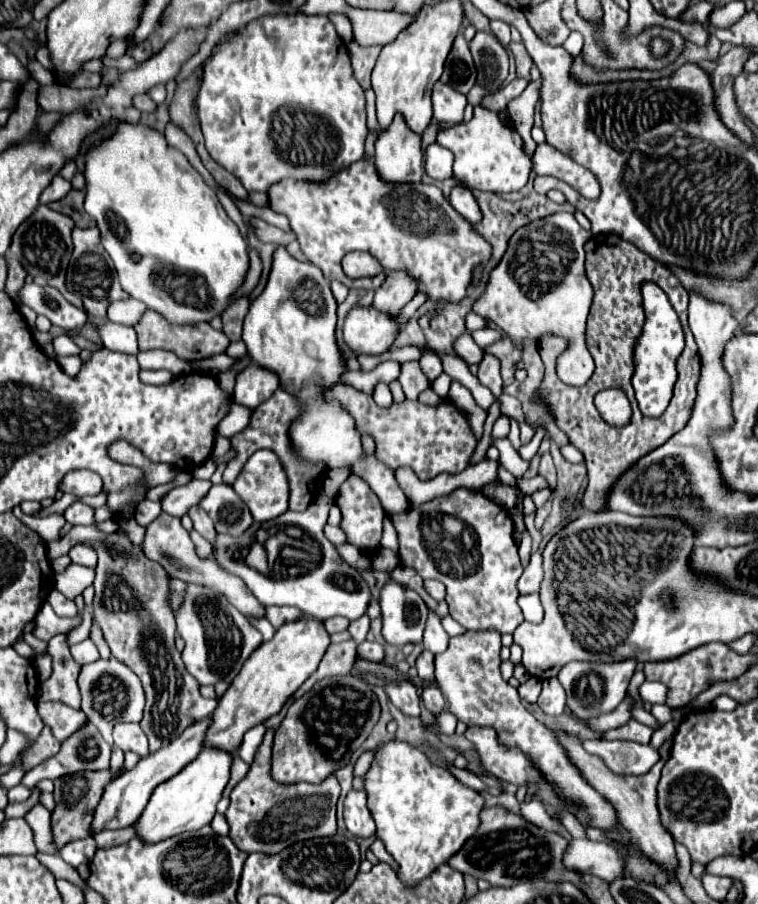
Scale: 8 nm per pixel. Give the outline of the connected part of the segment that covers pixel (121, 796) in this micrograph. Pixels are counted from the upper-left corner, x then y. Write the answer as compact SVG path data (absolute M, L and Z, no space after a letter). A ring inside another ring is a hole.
M205 717L201 721L195 721L193 725L189 725L177 739L173 739L167 747L159 749L157 753L151 753L149 757L141 759L135 769L119 775L111 785L105 787L105 793L97 805L97 811L95 811L95 819L93 819L93 825L91 825L91 833L97 833L101 829L123 829L123 827L129 827L137 821L137 817L141 817L153 789L171 779L173 775L179 773L179 769L183 769L187 763L191 763L205 747L205 733L207 729L211 727L213 723L213 717Z

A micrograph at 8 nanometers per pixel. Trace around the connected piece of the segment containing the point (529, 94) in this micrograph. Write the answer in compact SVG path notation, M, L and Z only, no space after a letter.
M537 79L537 81L531 81L527 85L527 89L521 93L521 97L517 99L511 99L509 105L507 105L507 111L509 111L509 117L513 119L517 132L523 137L525 152L533 157L537 144L531 139L529 131L533 127L533 109L539 101L539 91L541 91L541 81L543 79Z

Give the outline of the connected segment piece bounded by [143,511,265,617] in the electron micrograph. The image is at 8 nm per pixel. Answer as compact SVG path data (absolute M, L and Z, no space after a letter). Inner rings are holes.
M161 511L159 517L147 525L145 539L143 539L143 553L151 561L163 565L163 569L173 579L181 579L185 583L195 583L195 585L205 585L209 589L217 589L217 593L221 593L223 597L229 597L229 601L233 601L233 605L243 615L253 615L253 617L265 615L263 605L249 593L249 589L245 589L245 583L241 583L241 577L233 577L233 573L225 573L225 569L221 569L221 565L217 565L217 561L213 561L213 557L201 559L197 555L195 545L189 539L189 533L181 525L181 519Z

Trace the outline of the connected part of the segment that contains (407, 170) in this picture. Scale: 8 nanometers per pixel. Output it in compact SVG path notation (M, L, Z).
M401 115L385 129L379 131L375 141L373 163L381 179L389 183L419 183L423 177L423 149L421 135L413 133Z

